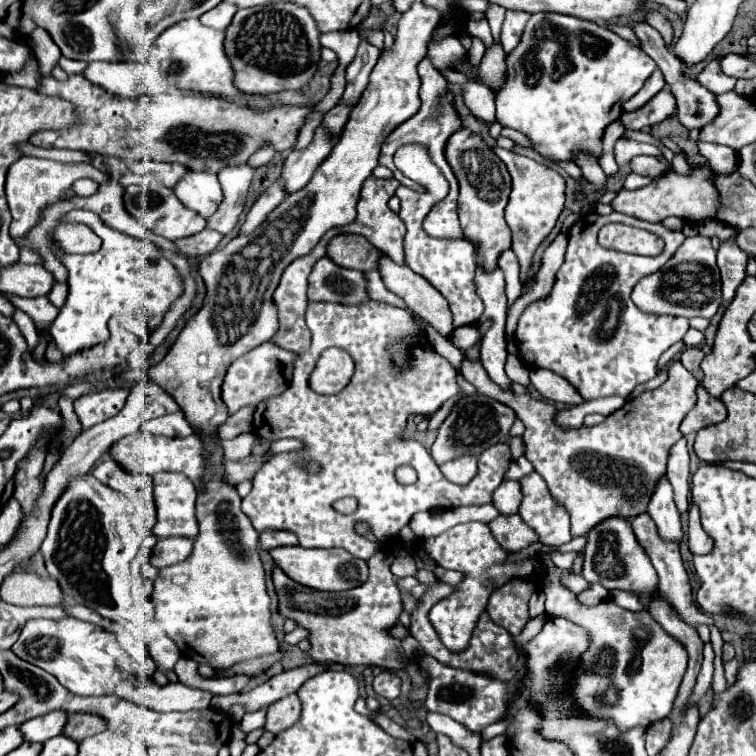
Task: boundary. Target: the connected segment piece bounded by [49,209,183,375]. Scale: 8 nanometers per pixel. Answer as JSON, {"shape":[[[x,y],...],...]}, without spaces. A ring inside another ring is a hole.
{"shape":[[[73,209],[65,215],[65,221],[79,223],[81,217],[87,215],[91,221],[87,223],[87,227],[93,229],[97,237],[101,237],[103,245],[97,253],[91,255],[61,253],[61,263],[69,271],[69,297],[49,333],[53,337],[53,343],[65,357],[91,349],[95,345],[103,345],[103,357],[89,357],[88,375],[91,371],[99,371],[99,367],[115,367],[119,365],[119,359],[123,359],[123,343],[119,343],[119,339],[109,339],[109,317],[117,317],[123,329],[135,333],[139,337],[135,348],[140,346],[142,353],[151,355],[155,347],[150,343],[149,336],[159,326],[173,301],[183,295],[183,277],[171,265],[171,261],[163,257],[161,249],[155,243],[123,235],[107,227],[101,217],[91,211]]]}

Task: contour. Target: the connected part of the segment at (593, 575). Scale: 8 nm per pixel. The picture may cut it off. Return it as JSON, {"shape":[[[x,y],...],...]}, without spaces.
{"shape":[[[619,515],[613,519],[605,519],[603,523],[597,523],[595,529],[589,531],[585,545],[583,577],[589,583],[601,583],[609,591],[629,589],[637,591],[643,597],[649,597],[653,591],[657,591],[655,569],[651,567],[651,561],[647,559],[643,547],[639,547],[635,533],[631,533],[631,521],[619,519]]]}

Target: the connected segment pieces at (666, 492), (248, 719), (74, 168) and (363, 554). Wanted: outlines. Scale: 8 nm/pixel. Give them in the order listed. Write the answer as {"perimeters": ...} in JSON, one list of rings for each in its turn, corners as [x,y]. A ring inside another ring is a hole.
{"perimeters":[[[[663,475],[659,483],[655,485],[655,491],[651,495],[651,503],[647,505],[647,511],[651,513],[653,521],[659,527],[659,533],[669,541],[681,541],[683,529],[681,529],[681,517],[673,501],[673,487]]],[[[259,709],[259,711],[255,711],[255,713],[247,713],[247,715],[243,717],[243,721],[241,721],[241,729],[243,729],[245,733],[251,733],[253,729],[263,727],[263,725],[265,725],[265,713],[267,713],[267,709]]],[[[21,157],[21,159],[17,159],[9,167],[7,183],[5,183],[7,203],[9,203],[9,209],[11,209],[11,215],[13,215],[11,237],[13,239],[23,239],[41,221],[41,213],[47,207],[75,197],[73,181],[77,181],[81,177],[89,177],[97,185],[103,185],[103,181],[107,181],[107,175],[103,171],[99,171],[99,169],[95,169],[91,165],[85,165],[85,163],[63,165],[63,163],[57,163],[57,161],[37,159],[37,157]]],[[[367,301],[361,305],[339,305],[339,303],[311,303],[307,307],[307,327],[313,333],[311,349],[295,361],[295,371],[291,379],[291,387],[283,391],[279,397],[271,397],[263,401],[255,409],[253,425],[259,437],[265,439],[283,439],[283,437],[297,437],[307,443],[307,451],[297,453],[281,453],[271,457],[269,463],[265,463],[257,475],[253,477],[253,489],[245,497],[245,515],[251,519],[257,533],[265,531],[291,531],[297,535],[301,547],[343,547],[355,557],[369,559],[373,553],[379,551],[377,543],[371,543],[369,539],[357,535],[355,525],[367,523],[371,533],[379,541],[395,539],[399,529],[409,523],[413,513],[429,511],[429,509],[451,509],[461,505],[483,505],[491,503],[491,493],[495,487],[503,481],[503,473],[507,471],[511,457],[509,447],[505,443],[497,443],[481,453],[481,465],[477,475],[467,485],[455,485],[449,483],[435,461],[431,459],[429,451],[417,443],[417,441],[405,441],[401,439],[401,431],[407,425],[407,417],[411,413],[435,413],[447,399],[459,393],[457,385],[457,369],[439,355],[425,335],[417,333],[417,327],[413,323],[413,315],[407,309],[399,309],[393,305],[385,305],[379,301]],[[325,329],[333,337],[325,337]],[[399,339],[411,339],[411,347],[415,347],[415,355],[403,363],[403,367],[391,363],[389,345],[399,343]],[[327,347],[341,347],[355,359],[355,373],[349,381],[349,385],[336,395],[320,395],[309,387],[309,375],[315,369],[317,359]],[[301,459],[317,459],[321,463],[321,471],[317,475],[305,473],[301,467]],[[399,465],[411,465],[419,479],[413,485],[401,485],[395,479],[395,469]],[[341,497],[355,497],[359,501],[359,511],[353,515],[341,515],[331,505],[335,499]]]]}

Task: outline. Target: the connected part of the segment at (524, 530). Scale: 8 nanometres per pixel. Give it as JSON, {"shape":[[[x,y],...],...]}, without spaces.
{"shape":[[[499,515],[499,519],[493,519],[489,523],[489,529],[493,531],[499,545],[511,553],[521,547],[527,547],[529,543],[535,543],[539,539],[535,535],[535,531],[529,525],[525,525],[519,515],[509,515],[509,517]]]}

